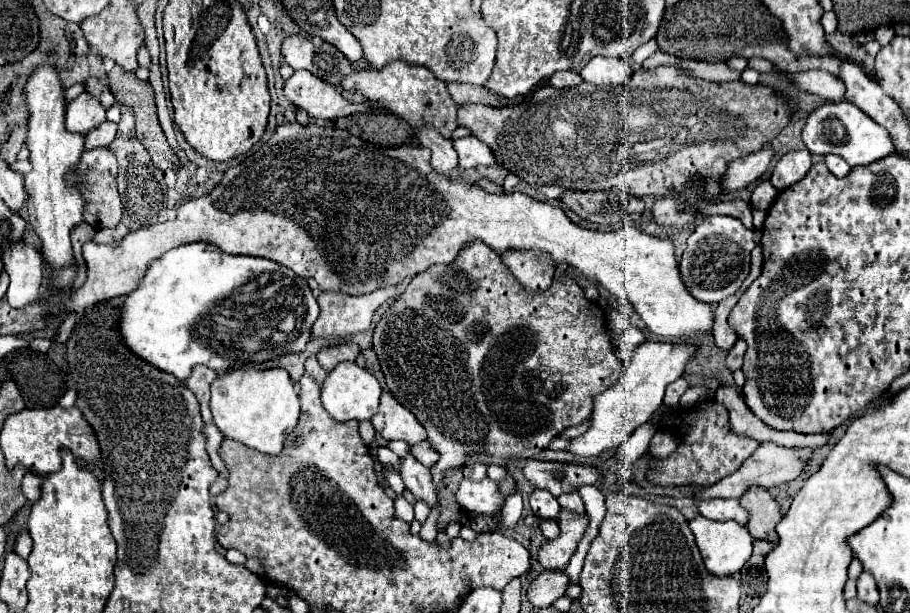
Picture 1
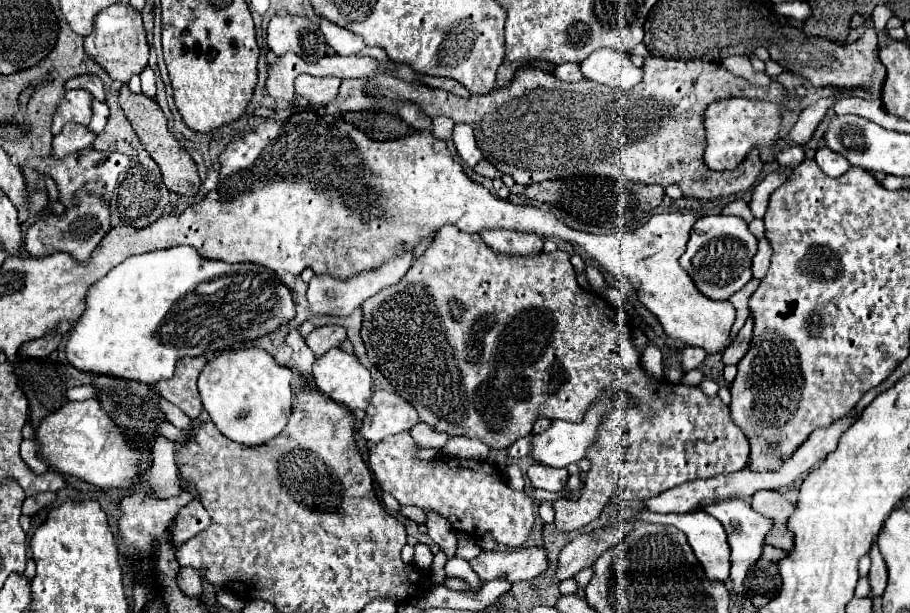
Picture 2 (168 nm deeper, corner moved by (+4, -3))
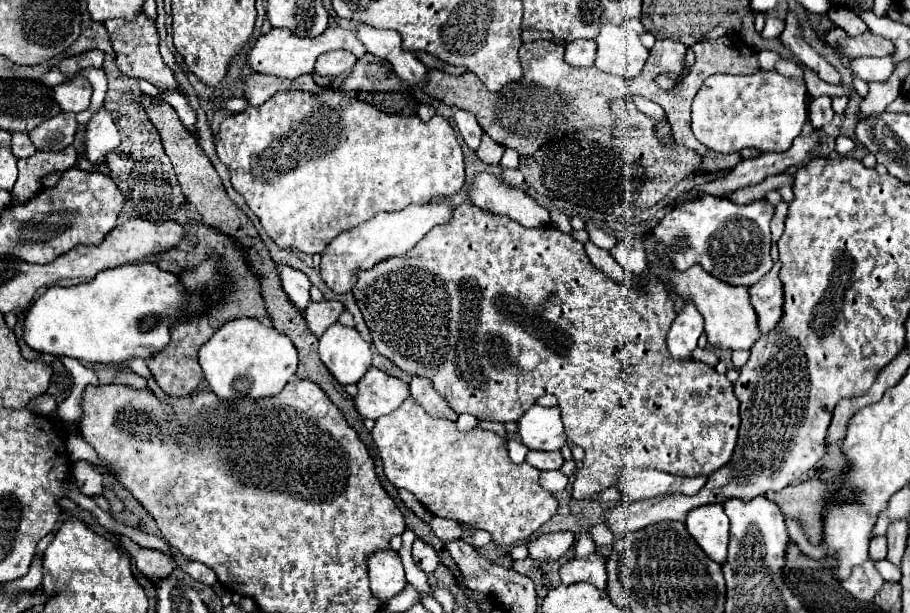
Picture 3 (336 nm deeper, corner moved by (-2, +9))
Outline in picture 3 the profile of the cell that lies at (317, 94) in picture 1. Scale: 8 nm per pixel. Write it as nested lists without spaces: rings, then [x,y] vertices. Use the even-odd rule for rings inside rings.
[[[332,50],[326,54],[320,54],[316,60],[316,72],[320,76],[340,76],[346,70],[350,70],[356,64],[356,56],[348,50]]]

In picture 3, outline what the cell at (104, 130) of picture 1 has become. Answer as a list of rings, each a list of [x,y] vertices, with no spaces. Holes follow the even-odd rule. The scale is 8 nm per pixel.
[[[60,112],[54,118],[44,120],[40,126],[36,126],[32,132],[28,132],[32,144],[36,146],[36,150],[64,150],[66,146],[72,144],[78,122],[74,118],[76,114],[72,112]]]

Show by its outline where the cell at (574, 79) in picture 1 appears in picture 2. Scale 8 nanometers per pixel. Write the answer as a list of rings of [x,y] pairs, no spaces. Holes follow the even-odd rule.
[[[560,64],[554,68],[554,76],[564,80],[564,82],[578,82],[582,80],[582,74],[580,74],[580,66],[578,64]]]

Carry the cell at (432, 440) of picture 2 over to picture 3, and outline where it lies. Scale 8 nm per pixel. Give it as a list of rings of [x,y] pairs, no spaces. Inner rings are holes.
[[[412,376],[410,394],[420,402],[420,406],[424,406],[424,410],[428,410],[428,414],[436,414],[436,418],[448,418],[448,420],[458,418],[458,414],[450,408],[450,404],[434,390],[430,378]]]

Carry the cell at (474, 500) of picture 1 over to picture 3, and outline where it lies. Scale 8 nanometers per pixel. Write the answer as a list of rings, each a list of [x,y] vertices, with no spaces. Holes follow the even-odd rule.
[[[412,396],[406,398],[398,410],[376,420],[372,428],[372,440],[382,458],[384,474],[396,488],[410,490],[416,500],[422,502],[434,516],[464,522],[490,532],[492,542],[500,550],[508,550],[512,544],[528,540],[558,510],[554,494],[540,486],[540,470],[530,466],[528,462],[514,464],[510,460],[506,438],[482,428],[462,432],[458,430],[456,422],[426,414]]]

